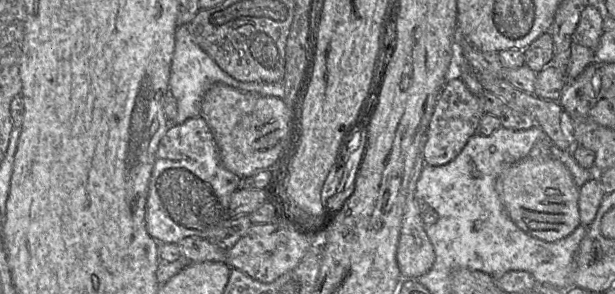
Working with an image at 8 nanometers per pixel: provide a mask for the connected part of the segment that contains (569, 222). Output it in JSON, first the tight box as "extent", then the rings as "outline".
{"extent":[496,156,581,242],"outline":[[[527,156],[514,163],[502,172],[496,189],[511,220],[535,238],[554,242],[571,234],[581,224],[579,188],[568,168],[552,156],[544,161]]]}

